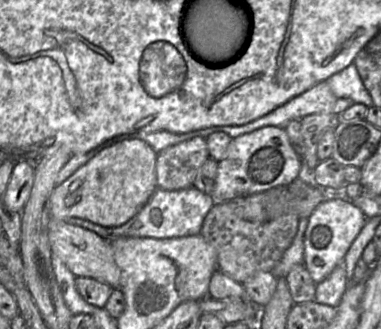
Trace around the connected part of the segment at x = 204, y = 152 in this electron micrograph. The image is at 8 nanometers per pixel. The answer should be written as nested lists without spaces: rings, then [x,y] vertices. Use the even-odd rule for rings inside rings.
[[[202,137],[165,148],[156,159],[158,187],[168,191],[193,187],[199,169],[208,158],[207,142]]]

